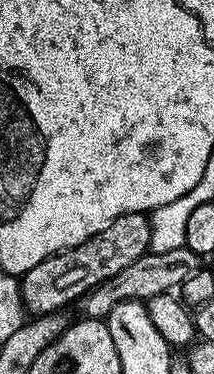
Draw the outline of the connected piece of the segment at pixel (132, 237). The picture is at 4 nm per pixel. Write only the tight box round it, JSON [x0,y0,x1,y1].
[19,213,151,317]

